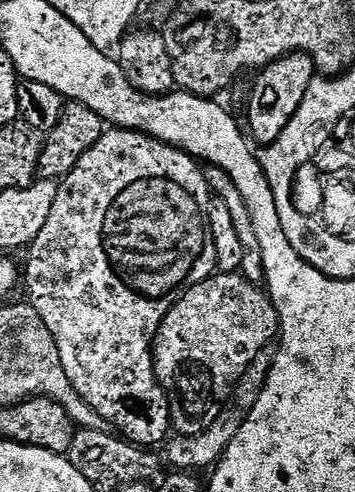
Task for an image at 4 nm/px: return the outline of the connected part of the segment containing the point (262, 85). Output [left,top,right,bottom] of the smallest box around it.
[246,53,317,145]

